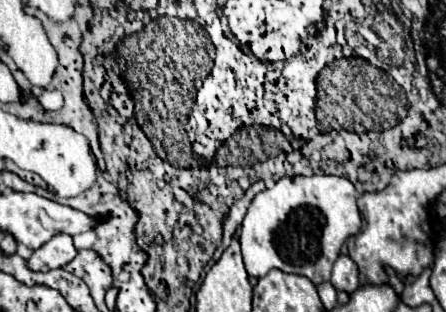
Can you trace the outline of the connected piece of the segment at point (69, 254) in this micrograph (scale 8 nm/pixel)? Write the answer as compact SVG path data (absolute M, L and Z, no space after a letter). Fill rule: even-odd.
M55 234L47 244L43 244L39 250L31 254L31 258L27 260L27 266L35 272L49 272L53 268L61 268L67 262L71 262L75 254L77 250L73 246L71 236Z

